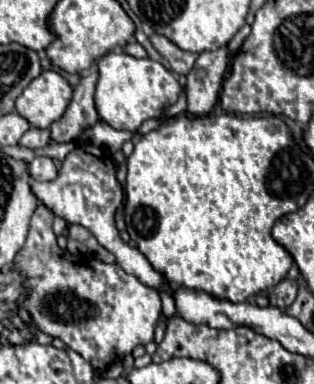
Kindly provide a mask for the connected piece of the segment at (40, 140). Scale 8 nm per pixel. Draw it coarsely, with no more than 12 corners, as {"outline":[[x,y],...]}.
{"outline":[[30,130],[20,140],[32,150],[44,148],[52,142],[48,130]]}

